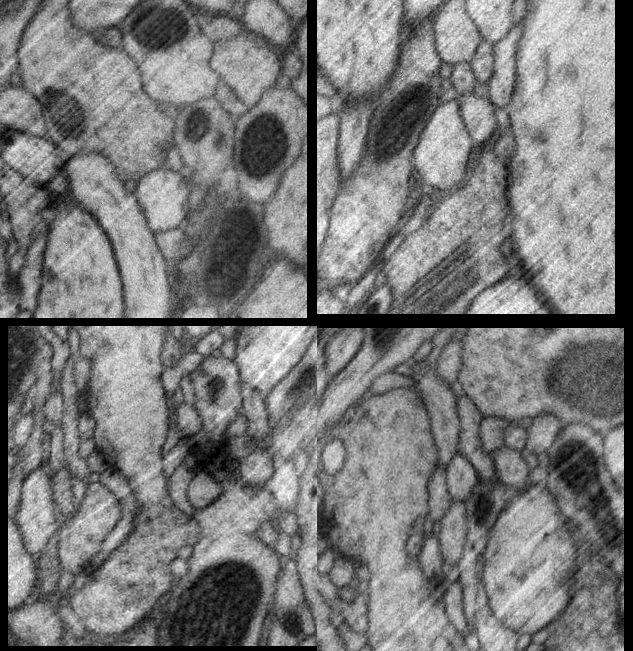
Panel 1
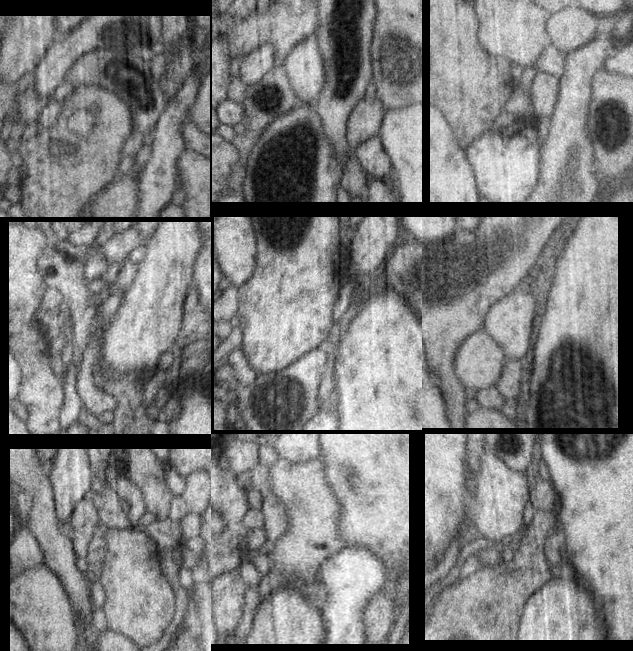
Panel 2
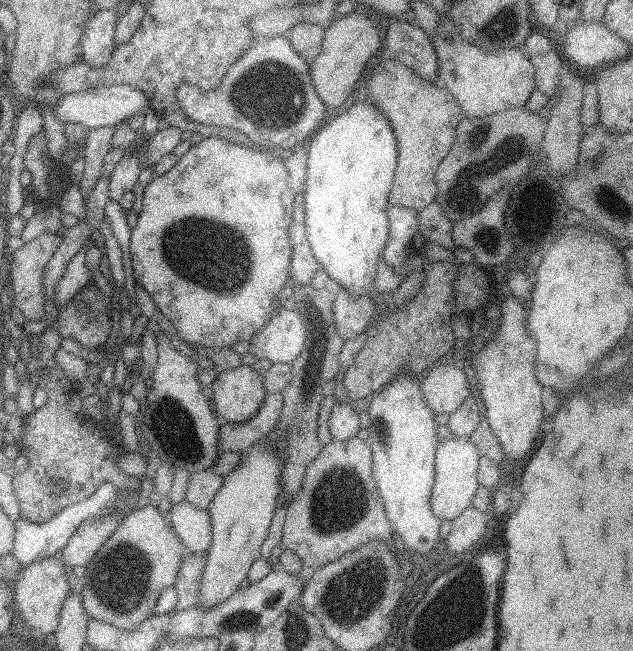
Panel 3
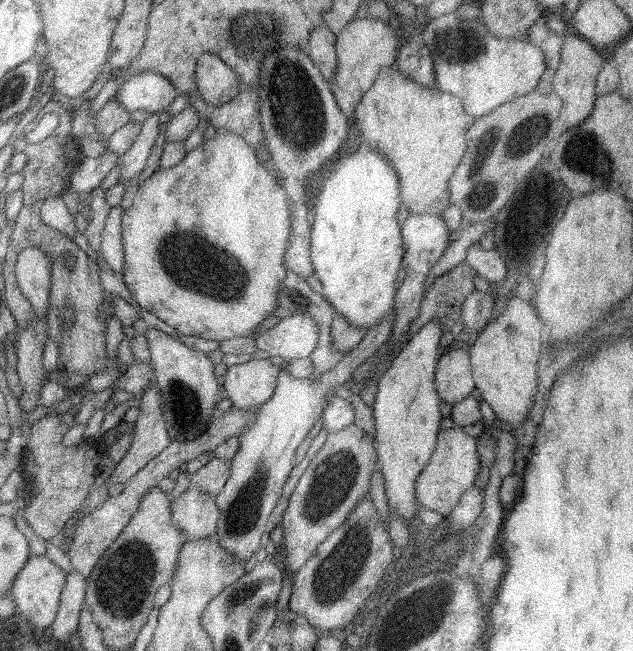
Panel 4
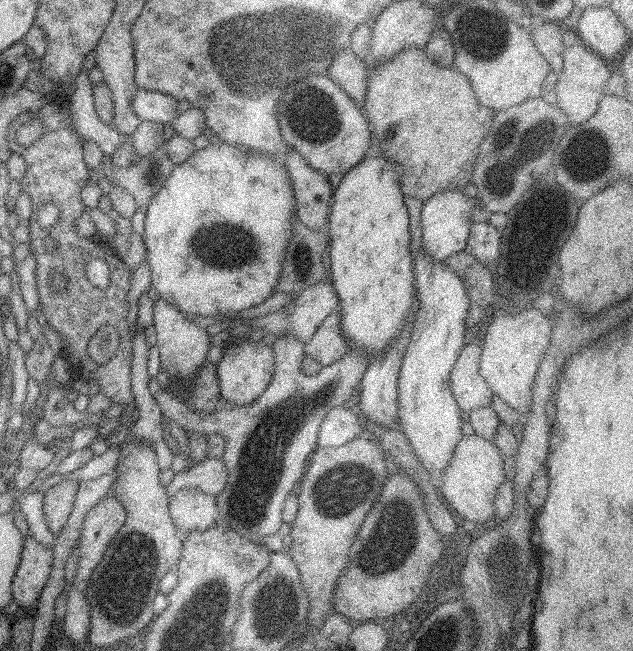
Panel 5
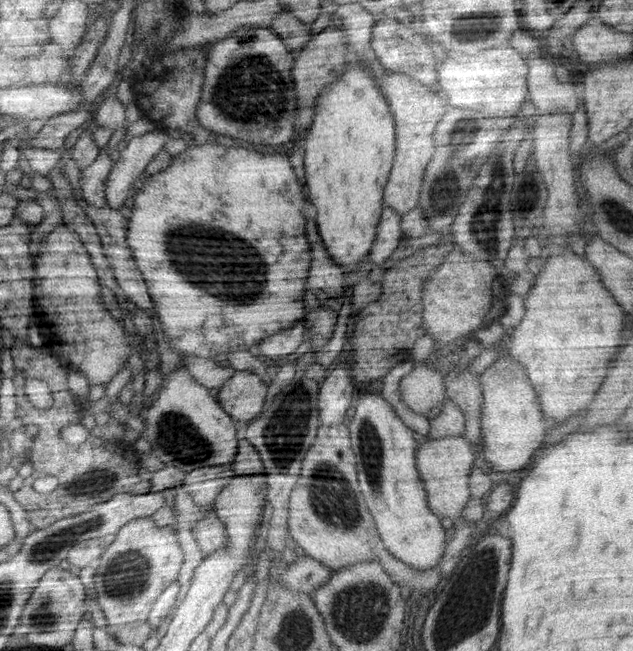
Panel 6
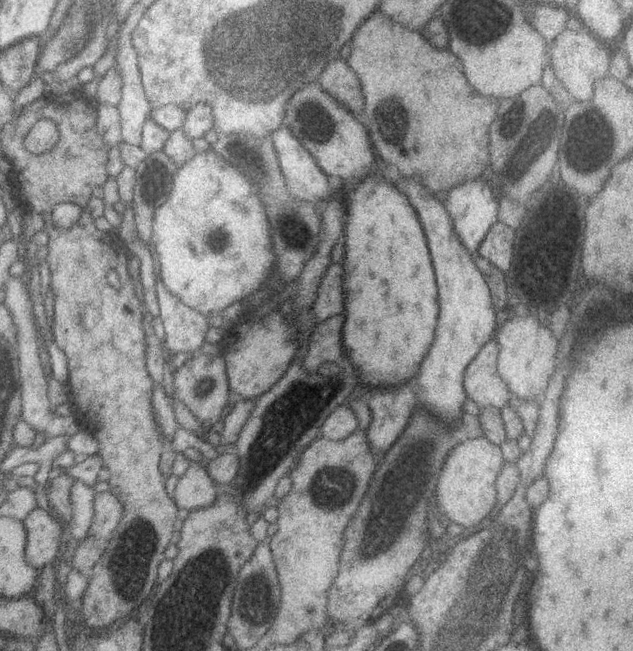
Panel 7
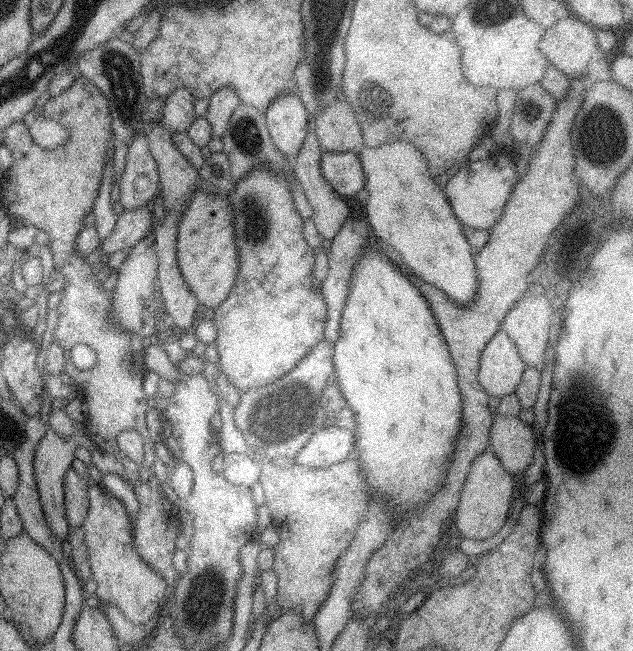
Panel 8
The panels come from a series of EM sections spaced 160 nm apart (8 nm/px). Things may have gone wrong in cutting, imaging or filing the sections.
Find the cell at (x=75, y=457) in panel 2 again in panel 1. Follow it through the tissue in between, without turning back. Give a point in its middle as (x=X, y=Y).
(x=34, y=515)

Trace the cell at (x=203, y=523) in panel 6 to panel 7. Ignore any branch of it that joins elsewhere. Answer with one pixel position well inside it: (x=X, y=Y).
(x=195, y=490)

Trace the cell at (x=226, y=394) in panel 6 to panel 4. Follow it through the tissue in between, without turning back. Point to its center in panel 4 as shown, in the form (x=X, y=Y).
(x=250, y=383)

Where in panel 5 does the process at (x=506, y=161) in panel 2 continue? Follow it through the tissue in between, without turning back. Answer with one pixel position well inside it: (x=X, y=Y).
(x=445, y=218)

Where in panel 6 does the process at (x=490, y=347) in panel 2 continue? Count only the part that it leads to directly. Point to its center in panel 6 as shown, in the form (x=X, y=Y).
(x=422, y=389)

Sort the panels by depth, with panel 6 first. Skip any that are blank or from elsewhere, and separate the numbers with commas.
6, 3, 4, 5, 7, 1, 8, 2

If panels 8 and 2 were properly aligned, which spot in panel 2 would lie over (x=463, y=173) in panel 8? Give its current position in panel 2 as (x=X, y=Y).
(x=482, y=157)

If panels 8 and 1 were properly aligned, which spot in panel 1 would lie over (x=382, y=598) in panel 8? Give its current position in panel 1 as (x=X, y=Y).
(x=362, y=251)

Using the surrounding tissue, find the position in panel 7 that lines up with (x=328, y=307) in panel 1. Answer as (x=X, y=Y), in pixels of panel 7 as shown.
(x=339, y=647)

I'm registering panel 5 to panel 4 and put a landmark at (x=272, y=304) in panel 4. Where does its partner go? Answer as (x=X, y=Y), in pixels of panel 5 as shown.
(x=276, y=285)

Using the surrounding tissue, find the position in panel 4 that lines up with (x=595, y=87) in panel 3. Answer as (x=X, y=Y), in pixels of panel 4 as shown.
(x=604, y=69)

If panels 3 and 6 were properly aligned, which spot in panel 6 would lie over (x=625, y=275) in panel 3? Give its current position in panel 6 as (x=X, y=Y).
(x=618, y=276)

